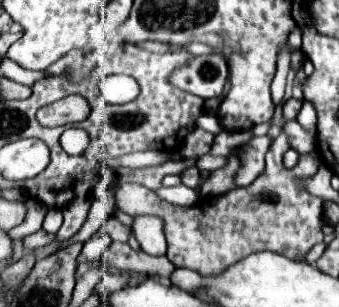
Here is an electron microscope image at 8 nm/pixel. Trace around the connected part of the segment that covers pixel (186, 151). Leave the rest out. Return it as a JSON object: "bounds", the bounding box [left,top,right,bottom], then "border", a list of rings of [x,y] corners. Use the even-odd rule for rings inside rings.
{"bounds":[181,128,215,158],"border":[[[196,128],[183,140],[181,152],[185,158],[201,158],[211,150],[213,140],[215,140],[215,134],[209,134],[203,129]]]}

